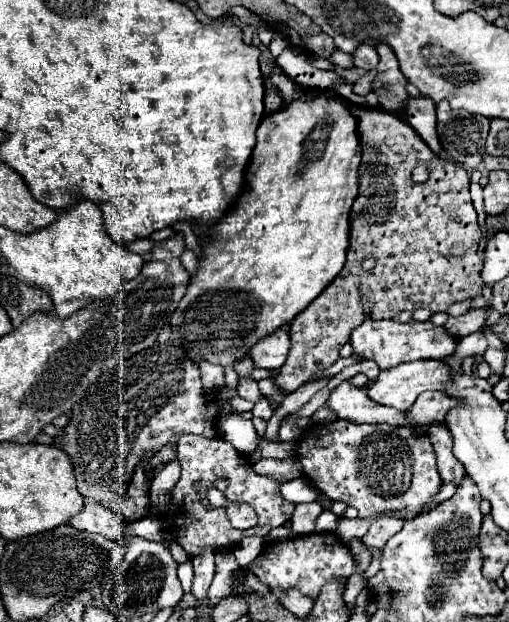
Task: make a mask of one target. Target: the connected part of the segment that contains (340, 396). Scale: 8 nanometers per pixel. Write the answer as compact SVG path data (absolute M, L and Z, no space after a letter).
M345 380L331 390L325 406L329 406L337 414L337 418L343 418L349 422L371 422L371 424L387 422L391 426L407 424L403 412L391 410L389 406L381 406L367 396L367 390L369 390L367 386L373 386L373 384L375 380L369 380L363 386L353 386L349 380Z

